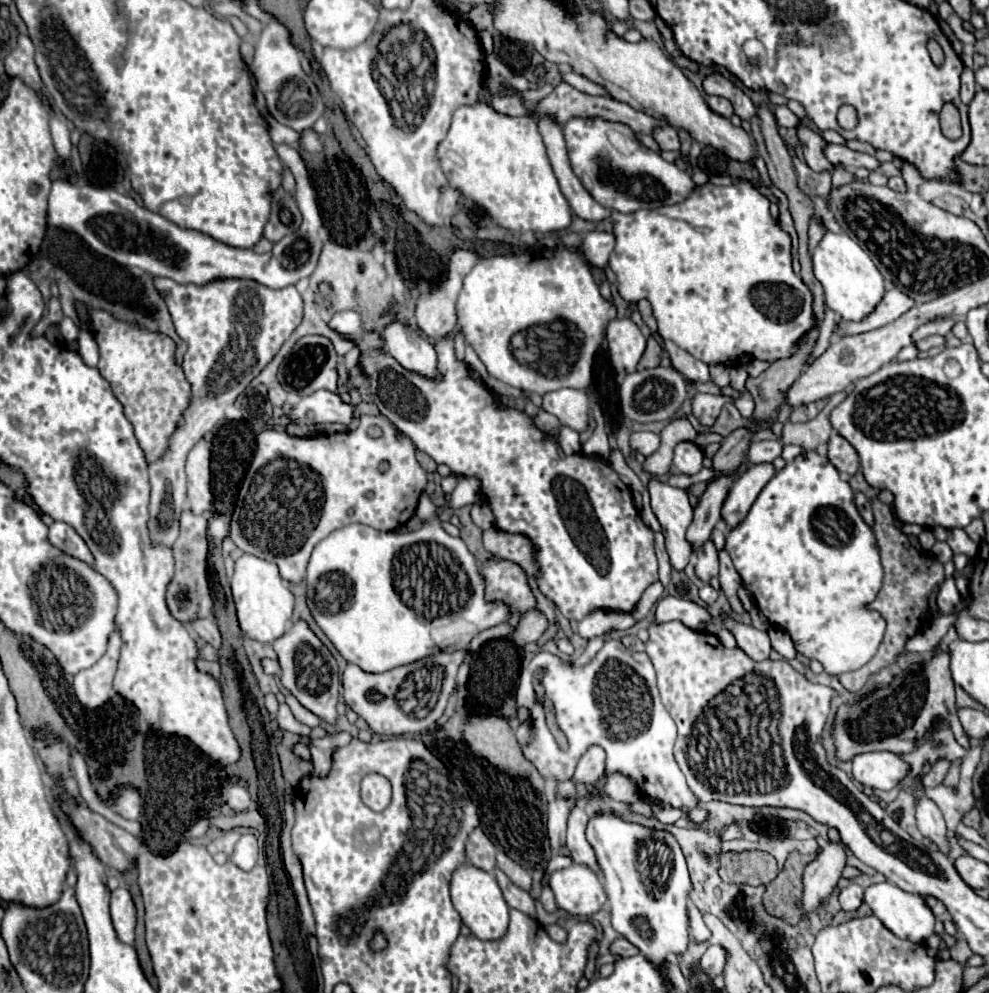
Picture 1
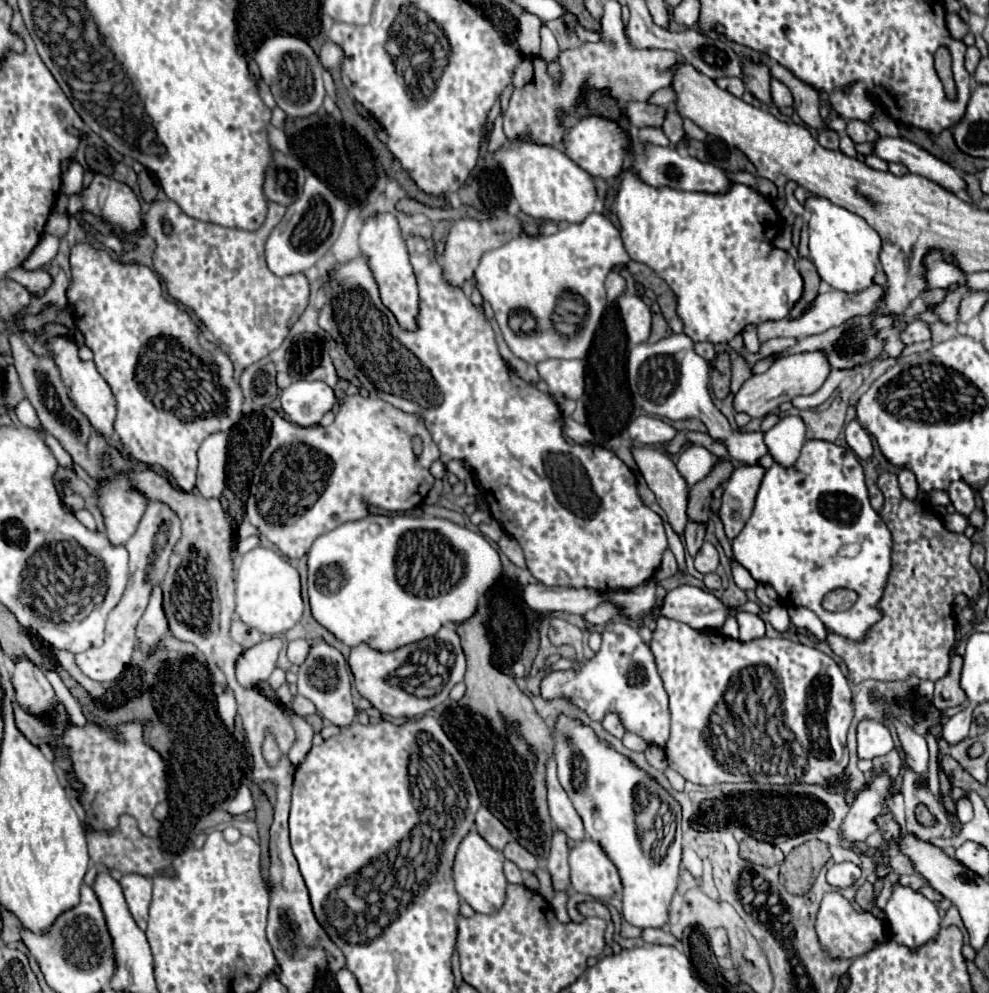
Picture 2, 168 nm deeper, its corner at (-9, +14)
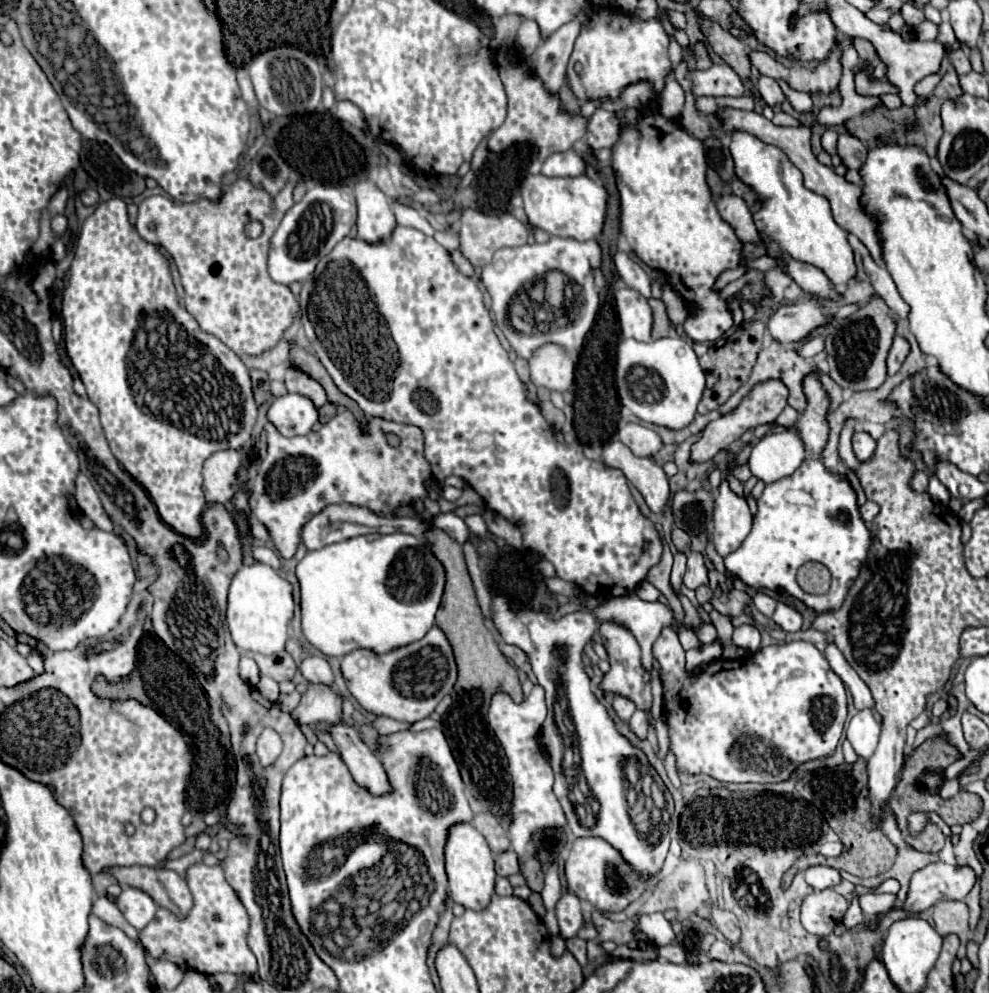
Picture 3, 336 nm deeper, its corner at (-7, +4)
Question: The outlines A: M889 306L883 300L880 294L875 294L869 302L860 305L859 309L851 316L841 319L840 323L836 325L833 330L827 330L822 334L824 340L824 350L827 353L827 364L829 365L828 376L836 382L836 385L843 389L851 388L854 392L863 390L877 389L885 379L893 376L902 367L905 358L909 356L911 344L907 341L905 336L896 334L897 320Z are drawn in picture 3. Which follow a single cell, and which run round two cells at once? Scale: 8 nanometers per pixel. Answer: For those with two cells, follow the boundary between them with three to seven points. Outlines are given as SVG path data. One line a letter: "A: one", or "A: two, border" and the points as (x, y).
A: two, border (896, 334), (892, 339), (885, 362), (888, 376)

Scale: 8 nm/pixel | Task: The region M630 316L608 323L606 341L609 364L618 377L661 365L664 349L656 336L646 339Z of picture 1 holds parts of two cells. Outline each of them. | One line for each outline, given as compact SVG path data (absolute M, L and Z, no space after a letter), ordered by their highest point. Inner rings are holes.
M630 316L624 317L622 319L615 318L608 323L606 341L607 347L609 349L607 356L609 359L609 364L611 364L614 369L614 373L618 377L622 377L626 374L634 373L637 371L637 364L645 352L647 346L647 339L642 335L639 327L631 320Z
M652 336L647 339L647 346L645 352L637 364L637 371L647 370L649 368L656 368L661 365L661 360L663 360L664 349L662 347L662 342L660 340L655 340L656 336Z

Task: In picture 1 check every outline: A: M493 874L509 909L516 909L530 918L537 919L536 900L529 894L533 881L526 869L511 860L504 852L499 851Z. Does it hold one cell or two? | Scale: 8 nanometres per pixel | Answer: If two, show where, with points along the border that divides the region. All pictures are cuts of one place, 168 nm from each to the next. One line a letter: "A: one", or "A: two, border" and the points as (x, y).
A: two, border (496, 867), (512, 881), (528, 893)

